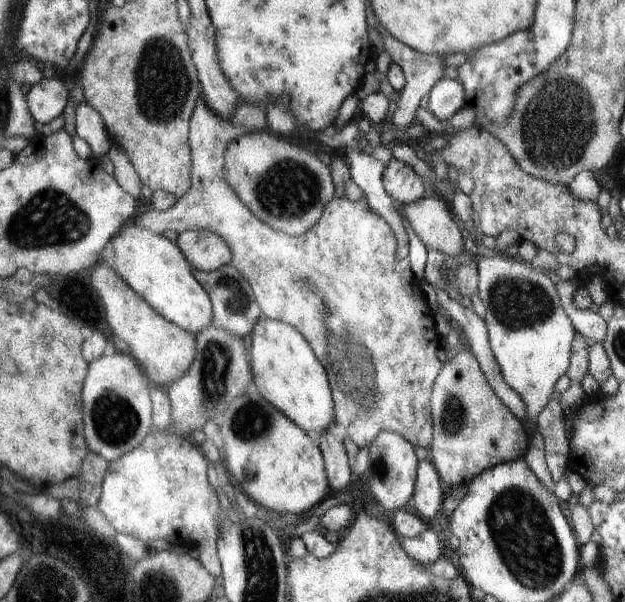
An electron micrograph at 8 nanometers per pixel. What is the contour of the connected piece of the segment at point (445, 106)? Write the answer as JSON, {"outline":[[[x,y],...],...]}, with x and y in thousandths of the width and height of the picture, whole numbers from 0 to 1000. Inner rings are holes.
{"outline":[[[723,123],[710,126],[691,146],[685,159],[685,179],[701,199],[714,203],[734,183],[746,176],[746,154],[742,145],[726,131]]]}

